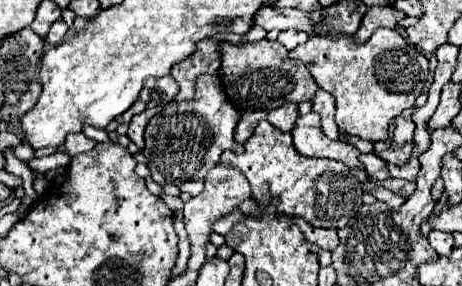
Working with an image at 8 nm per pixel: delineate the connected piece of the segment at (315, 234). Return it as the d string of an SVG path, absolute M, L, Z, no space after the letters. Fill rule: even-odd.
M293 217L293 221L297 223L297 227L305 235L305 239L311 241L311 243L315 243L315 245L319 245L321 249L333 251L339 245L339 237L337 237L337 231L335 229L317 229L317 227L311 227L301 217Z

